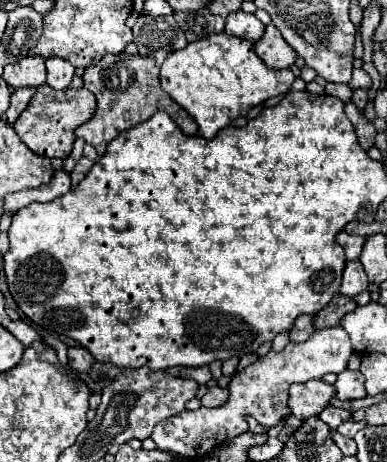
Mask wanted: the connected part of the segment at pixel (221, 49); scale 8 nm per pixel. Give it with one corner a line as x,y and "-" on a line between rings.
227,33
207,35
201,41
189,43
185,49
179,49
171,53
163,65
161,65
161,87
171,95
175,103
179,103
199,125
199,135
205,139
213,139
221,129
229,127
233,119
239,115
247,115
247,111
275,95
287,93
291,89
291,83
295,81
295,75
291,69
269,69
253,51
253,43
237,37
229,37

